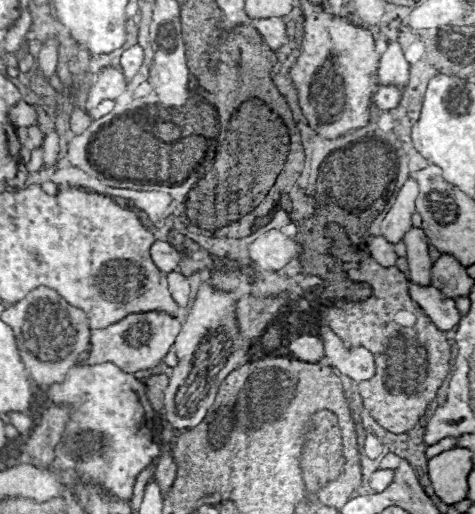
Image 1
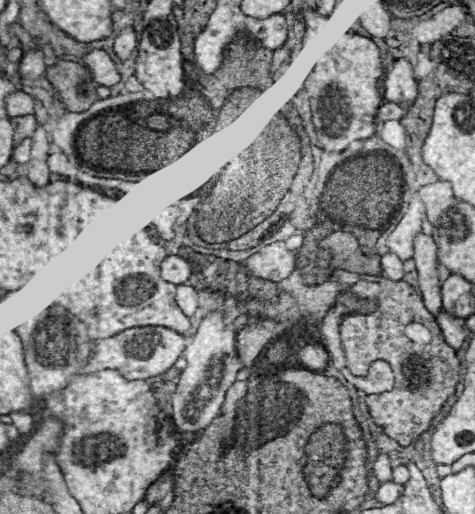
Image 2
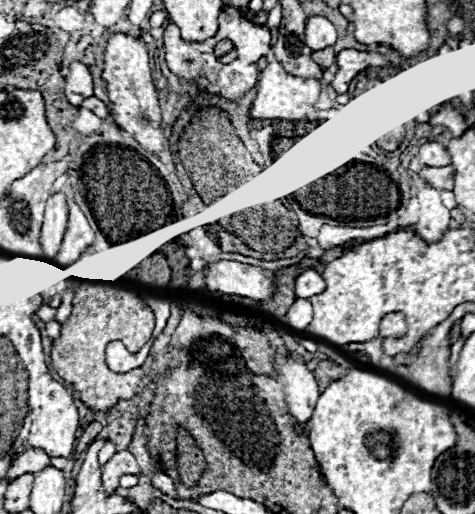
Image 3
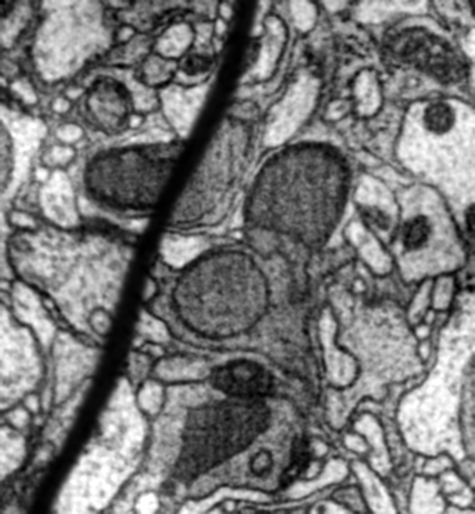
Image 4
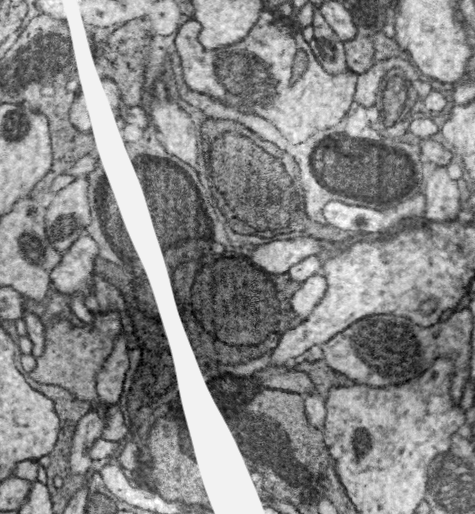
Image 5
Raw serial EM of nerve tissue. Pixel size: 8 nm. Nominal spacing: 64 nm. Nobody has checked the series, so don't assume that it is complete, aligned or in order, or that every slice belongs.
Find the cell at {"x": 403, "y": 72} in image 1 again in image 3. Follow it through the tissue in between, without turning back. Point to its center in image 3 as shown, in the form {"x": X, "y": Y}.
{"x": 77, "y": 85}

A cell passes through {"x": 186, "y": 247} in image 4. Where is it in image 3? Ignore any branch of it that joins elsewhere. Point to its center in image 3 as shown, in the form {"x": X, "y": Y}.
{"x": 226, "y": 277}

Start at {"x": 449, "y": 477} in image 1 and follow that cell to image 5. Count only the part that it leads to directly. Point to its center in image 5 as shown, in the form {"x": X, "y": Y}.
{"x": 35, "y": 513}

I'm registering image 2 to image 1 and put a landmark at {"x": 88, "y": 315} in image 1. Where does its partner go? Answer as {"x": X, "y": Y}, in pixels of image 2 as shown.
{"x": 97, "y": 325}

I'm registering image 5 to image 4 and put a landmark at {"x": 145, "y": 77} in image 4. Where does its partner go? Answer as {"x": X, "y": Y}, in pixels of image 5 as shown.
{"x": 366, "y": 64}

